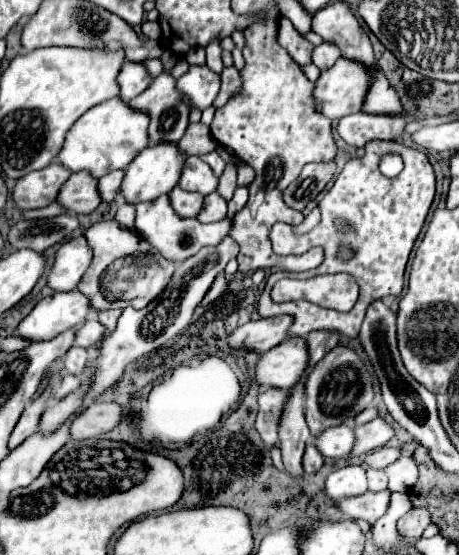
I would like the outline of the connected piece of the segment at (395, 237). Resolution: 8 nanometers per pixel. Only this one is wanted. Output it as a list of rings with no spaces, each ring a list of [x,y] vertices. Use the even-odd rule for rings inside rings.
[[[370,142],[366,148],[366,154],[362,158],[350,160],[344,170],[340,172],[334,186],[328,190],[328,194],[320,200],[318,208],[322,212],[320,224],[304,234],[296,236],[292,232],[292,226],[278,222],[272,226],[270,240],[276,254],[290,254],[290,244],[320,244],[324,248],[324,262],[316,270],[308,272],[274,272],[266,280],[266,288],[260,294],[258,300],[258,314],[260,318],[272,318],[280,314],[290,314],[294,318],[292,326],[288,328],[288,336],[304,338],[312,330],[332,330],[336,334],[342,334],[346,338],[356,338],[360,332],[361,325],[365,318],[368,304],[374,300],[380,300],[384,296],[400,296],[404,288],[404,268],[408,262],[414,240],[418,238],[426,214],[430,210],[430,204],[434,200],[434,170],[428,162],[428,156],[420,150],[408,150],[402,144],[396,142]],[[372,146],[384,146],[384,154],[402,154],[404,170],[396,178],[384,178],[378,170],[378,166],[372,166]],[[334,218],[343,218],[351,226],[350,234],[340,234],[334,228]],[[342,246],[350,247],[353,250],[352,258],[348,261],[339,260],[337,252]],[[324,270],[324,272],[322,272]],[[348,272],[354,276],[359,286],[359,297],[350,312],[336,312],[326,310],[322,306],[316,306],[306,300],[296,302],[284,302],[276,304],[270,298],[272,284],[280,278],[314,278],[322,274],[336,274]]]

